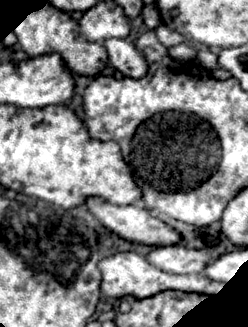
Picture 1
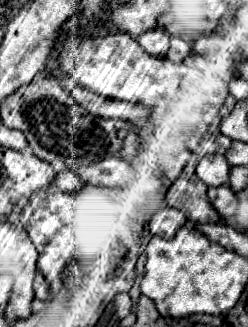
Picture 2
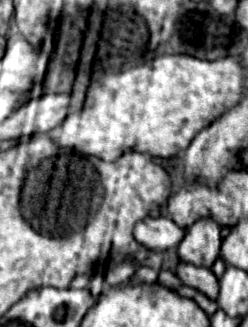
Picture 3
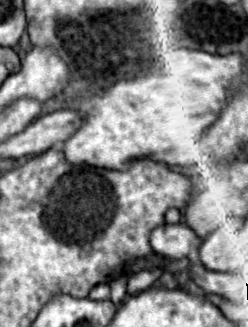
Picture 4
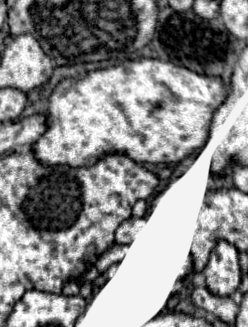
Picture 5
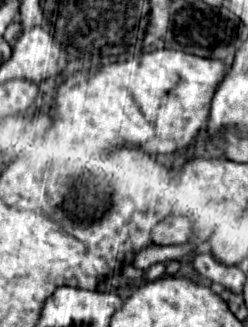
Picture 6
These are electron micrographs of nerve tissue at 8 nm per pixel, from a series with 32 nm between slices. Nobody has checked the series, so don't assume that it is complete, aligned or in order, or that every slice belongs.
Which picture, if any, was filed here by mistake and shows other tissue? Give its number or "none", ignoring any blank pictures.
2

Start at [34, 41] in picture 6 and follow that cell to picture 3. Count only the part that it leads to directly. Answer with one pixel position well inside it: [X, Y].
[18, 71]

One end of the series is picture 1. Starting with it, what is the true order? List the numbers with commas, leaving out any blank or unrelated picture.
1, 3, 4, 5, 6

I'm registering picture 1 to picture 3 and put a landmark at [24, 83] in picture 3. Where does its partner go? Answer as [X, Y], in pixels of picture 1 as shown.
[128, 260]

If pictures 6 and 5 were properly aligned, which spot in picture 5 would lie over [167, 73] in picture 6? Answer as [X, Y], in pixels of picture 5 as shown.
[157, 85]

